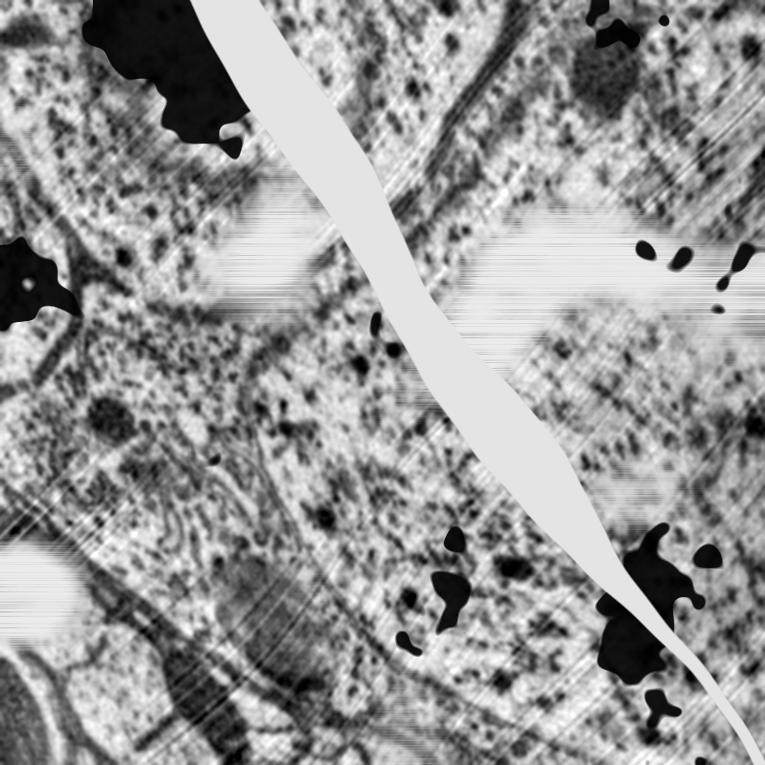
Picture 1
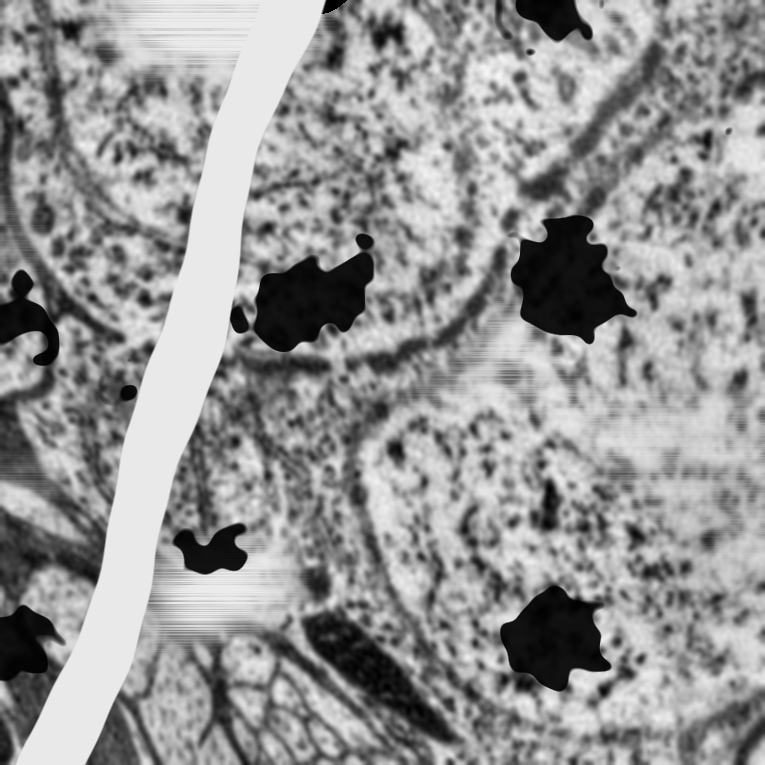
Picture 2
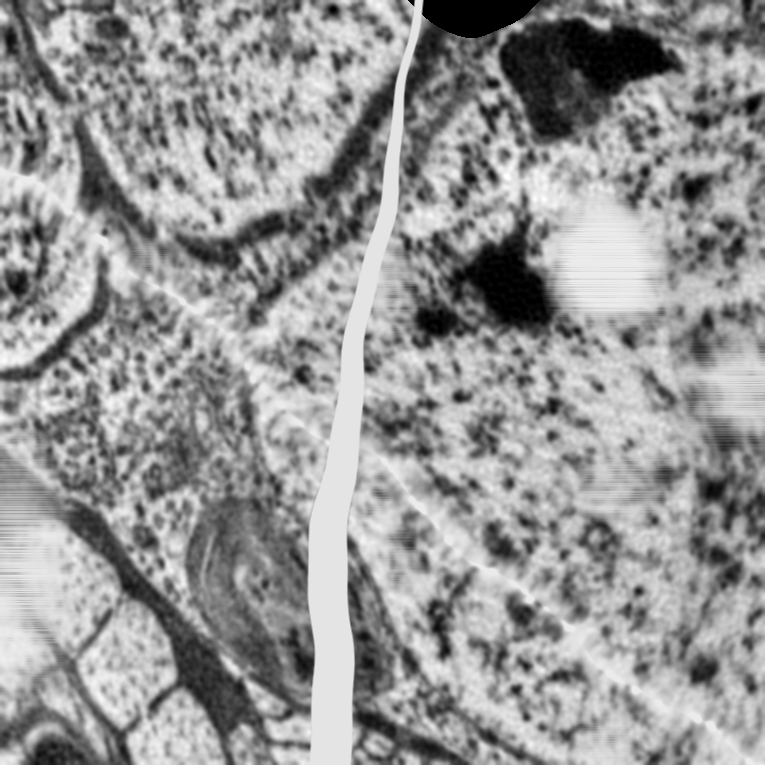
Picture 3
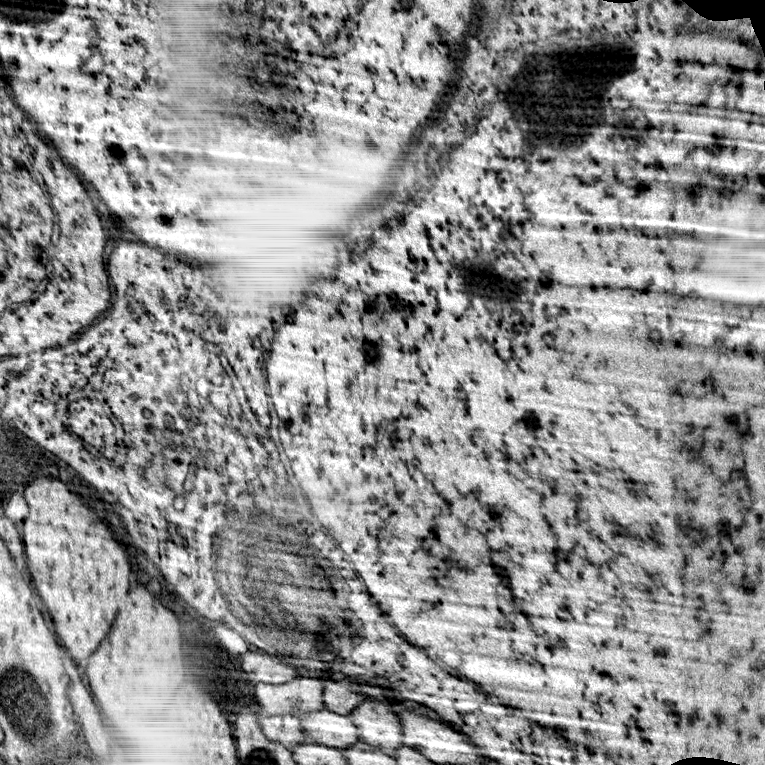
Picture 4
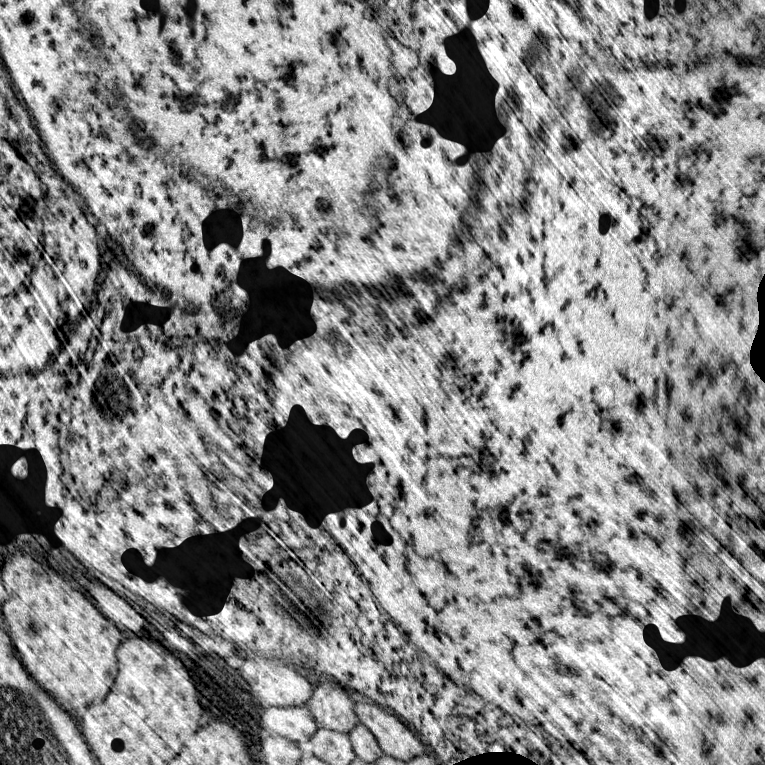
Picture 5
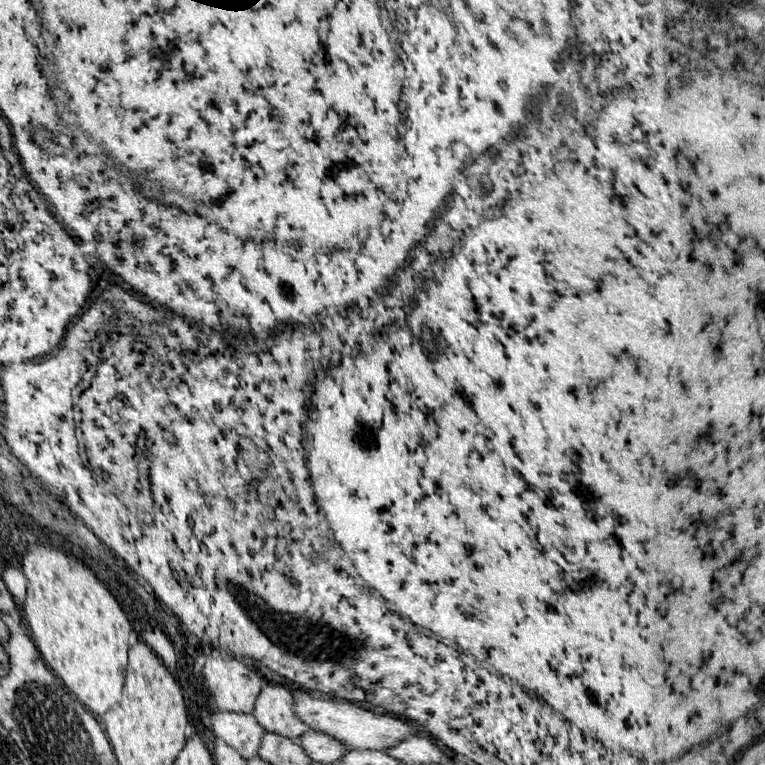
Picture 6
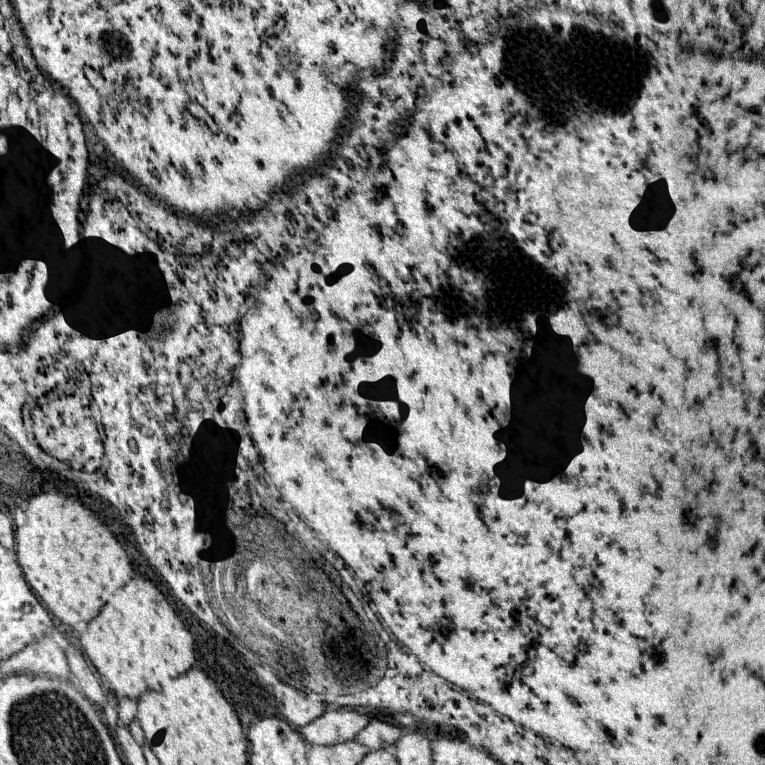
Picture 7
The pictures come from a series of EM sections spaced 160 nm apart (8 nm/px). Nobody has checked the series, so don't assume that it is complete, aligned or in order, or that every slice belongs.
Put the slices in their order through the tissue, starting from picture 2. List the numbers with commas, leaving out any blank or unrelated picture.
2, 6, 5, 1, 4, 3, 7

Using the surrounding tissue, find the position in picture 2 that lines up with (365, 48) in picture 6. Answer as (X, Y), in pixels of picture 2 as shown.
(398, 80)

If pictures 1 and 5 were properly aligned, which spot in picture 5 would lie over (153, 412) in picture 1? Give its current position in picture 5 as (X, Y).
(155, 384)

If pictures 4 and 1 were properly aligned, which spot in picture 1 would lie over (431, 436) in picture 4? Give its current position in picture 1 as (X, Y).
(402, 465)

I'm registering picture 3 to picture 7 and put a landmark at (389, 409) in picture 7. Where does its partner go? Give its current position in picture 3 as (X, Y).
(387, 398)

